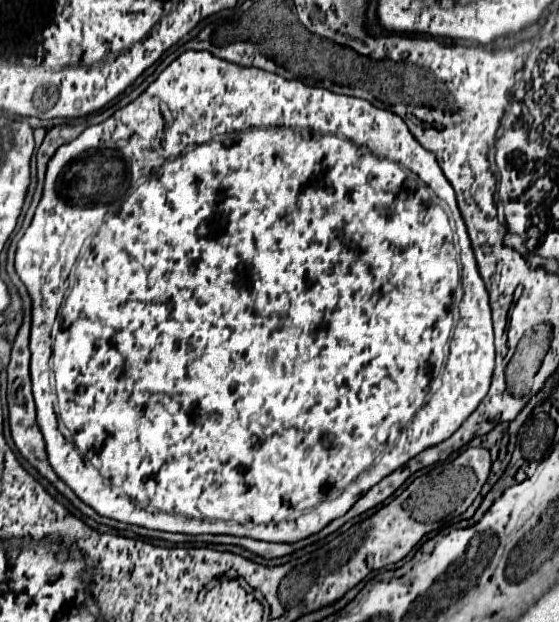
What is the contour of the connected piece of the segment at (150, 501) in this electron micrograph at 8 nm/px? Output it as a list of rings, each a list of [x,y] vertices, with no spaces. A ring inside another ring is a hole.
[[[184,51],[184,53],[182,53],[182,55],[180,55],[180,57],[178,57],[178,59],[174,59],[174,61],[172,61],[172,63],[170,63],[170,65],[168,65],[168,67],[166,67],[166,69],[164,69],[164,71],[162,71],[162,73],[160,73],[160,75],[158,75],[158,79],[156,79],[156,81],[154,81],[154,83],[150,83],[150,85],[148,85],[148,89],[146,89],[146,91],[144,91],[144,93],[142,93],[142,95],[140,95],[140,97],[138,97],[138,99],[134,99],[134,101],[132,101],[132,103],[130,103],[130,105],[126,105],[126,107],[122,107],[122,109],[118,109],[118,111],[116,111],[116,113],[114,113],[114,115],[112,115],[112,117],[110,117],[110,119],[106,119],[106,121],[104,121],[104,123],[98,123],[98,125],[92,125],[92,127],[88,127],[88,129],[84,129],[84,131],[82,131],[82,133],[80,133],[80,137],[76,137],[76,139],[74,139],[74,141],[72,141],[72,143],[68,143],[68,145],[62,145],[62,147],[60,147],[60,149],[58,149],[58,151],[56,151],[56,155],[54,155],[54,157],[52,157],[52,159],[50,159],[50,163],[48,163],[48,171],[46,171],[46,181],[44,181],[44,195],[42,195],[42,201],[40,201],[40,205],[38,205],[38,209],[36,209],[36,213],[34,213],[34,219],[32,219],[32,225],[30,225],[30,227],[28,227],[28,229],[26,229],[26,233],[24,233],[24,237],[22,237],[22,239],[20,239],[20,243],[18,243],[18,251],[16,251],[16,273],[18,273],[18,275],[20,275],[20,279],[22,279],[22,283],[24,283],[24,285],[26,285],[26,289],[28,289],[28,293],[30,293],[30,297],[32,297],[32,321],[31,321],[31,330],[30,330],[30,338],[29,338],[29,344],[30,344],[30,345],[29,345],[29,349],[30,349],[30,352],[31,352],[31,358],[30,358],[30,360],[31,360],[31,361],[30,361],[30,376],[31,376],[31,377],[30,377],[30,378],[31,378],[31,383],[32,383],[32,392],[33,392],[33,393],[32,393],[32,394],[33,394],[33,398],[34,398],[34,402],[35,402],[35,406],[36,406],[36,421],[37,421],[37,423],[38,423],[38,426],[39,426],[39,427],[40,427],[40,431],[42,431],[42,435],[44,435],[44,439],[46,439],[46,449],[48,449],[48,457],[50,457],[50,463],[52,463],[52,469],[54,469],[54,471],[56,471],[56,475],[58,475],[58,477],[60,477],[60,479],[62,479],[62,481],[64,481],[64,483],[66,483],[66,485],[68,485],[68,487],[70,487],[70,489],[72,489],[72,491],[74,491],[74,493],[76,493],[76,495],[78,495],[78,497],[80,497],[80,499],[82,499],[82,501],[84,501],[84,503],[86,503],[86,505],[90,505],[90,507],[92,507],[92,509],[96,509],[96,511],[98,511],[98,513],[100,513],[100,515],[104,515],[104,517],[110,517],[110,519],[116,519],[116,521],[122,521],[122,523],[132,523],[132,525],[140,525],[140,527],[146,527],[146,529],[158,529],[158,531],[170,531],[170,533],[188,533],[188,535],[202,535],[202,533],[212,533],[212,535],[236,535],[236,537],[250,537],[250,539],[258,539],[258,541],[270,541],[270,543],[296,543],[296,541],[302,541],[302,539],[306,539],[306,537],[310,537],[310,535],[314,535],[314,533],[318,533],[318,531],[322,531],[322,529],[324,529],[324,527],[326,527],[326,525],[328,525],[328,523],[330,523],[330,521],[334,521],[334,519],[338,519],[338,517],[342,517],[342,515],[344,515],[344,513],[346,513],[346,511],[348,511],[348,509],[350,509],[350,507],[352,507],[352,505],[354,505],[354,503],[356,503],[356,501],[358,501],[358,497],[362,497],[362,495],[364,495],[364,493],[366,493],[366,491],[368,491],[368,489],[372,489],[372,485],[374,485],[374,483],[378,483],[378,481],[382,481],[382,479],[384,479],[384,477],[386,477],[386,475],[390,475],[390,473],[392,473],[392,471],[396,471],[396,469],[398,469],[398,467],[402,467],[402,465],[406,465],[406,461],[410,461],[410,459],[412,459],[412,457],[416,457],[416,455],[418,455],[418,453],[422,453],[422,451],[424,451],[424,449],[428,449],[428,447],[434,447],[434,445],[438,445],[438,443],[442,443],[442,441],[444,441],[444,439],[448,439],[448,437],[450,437],[450,435],[452,435],[452,433],[454,433],[454,431],[456,431],[456,429],[458,429],[458,427],[460,427],[460,425],[462,425],[462,423],[464,423],[464,419],[466,419],[466,417],[468,417],[468,415],[470,415],[470,413],[472,413],[472,411],[474,411],[474,409],[476,409],[476,407],[478,407],[478,403],[480,403],[480,401],[482,401],[482,399],[484,399],[484,395],[486,395],[486,393],[488,393],[488,387],[490,387],[490,379],[492,379],[492,371],[494,371],[494,333],[492,333],[492,319],[490,319],[490,305],[488,305],[488,291],[486,291],[486,287],[484,287],[484,283],[482,283],[482,277],[480,277],[480,273],[478,273],[478,267],[476,267],[476,259],[474,259],[474,253],[472,253],[472,245],[470,245],[470,239],[468,239],[468,233],[466,233],[466,225],[464,225],[464,221],[462,221],[462,215],[461,215],[461,213],[460,213],[460,210],[459,210],[459,209],[458,209],[458,205],[457,205],[457,201],[456,201],[456,195],[455,195],[455,192],[454,192],[454,189],[452,189],[452,185],[450,185],[450,183],[448,183],[448,179],[446,179],[446,177],[444,177],[444,173],[442,173],[442,169],[440,169],[440,165],[438,165],[438,161],[436,161],[436,157],[434,157],[434,155],[432,155],[432,153],[430,153],[430,151],[426,151],[426,149],[424,149],[424,147],[422,147],[422,145],[420,145],[420,143],[418,143],[418,141],[416,141],[416,139],[414,139],[414,135],[410,135],[410,131],[408,131],[408,127],[406,127],[406,123],[404,123],[404,121],[402,121],[402,119],[400,119],[400,117],[398,117],[398,115],[394,115],[394,113],[390,113],[390,111],[384,111],[384,109],[378,109],[378,107],[374,107],[374,105],[370,105],[370,103],[368,103],[368,101],[364,101],[364,99],[358,99],[358,97],[348,97],[348,95],[336,95],[336,93],[330,93],[330,91],[328,91],[328,89],[322,89],[322,87],[308,87],[308,85],[304,85],[304,83],[300,83],[300,81],[286,81],[286,79],[284,79],[284,77],[278,77],[278,75],[276,75],[276,73],[266,73],[266,71],[262,71],[262,69],[254,69],[254,67],[242,67],[242,65],[234,65],[234,63],[228,63],[228,61],[222,61],[222,59],[218,59],[218,57],[214,57],[214,55],[212,55],[212,53],[208,53],[208,51]],[[162,101],[164,101],[164,103],[166,103],[166,105],[170,105],[170,111],[171,111],[171,112],[172,112],[172,115],[174,115],[174,123],[172,123],[172,125],[170,125],[170,127],[168,127],[168,129],[166,129],[166,133],[162,133],[162,127],[164,127],[164,117],[162,117],[162,113],[160,113],[160,103],[162,103]],[[188,145],[198,145],[198,147],[194,147],[194,149],[192,149],[192,151],[188,151],[188,153],[182,153],[182,151],[184,151],[184,149],[186,149],[186,147],[188,147]],[[160,165],[162,165],[162,169],[160,169],[160,171],[158,171],[158,173],[152,173],[152,175],[150,175],[150,177],[148,177],[148,179],[146,179],[146,181],[144,181],[144,183],[142,183],[142,185],[140,185],[140,187],[138,187],[138,189],[136,189],[136,191],[132,191],[132,189],[134,189],[134,185],[136,185],[136,181],[138,181],[138,179],[140,179],[140,177],[144,177],[144,175],[148,175],[148,173],[150,173],[150,171],[152,171],[152,169],[156,169],[156,167],[160,167]],[[88,237],[92,237],[92,245],[88,245],[88,249],[86,249],[86,253],[84,253],[84,257],[82,257],[82,259],[78,259],[78,255],[80,255],[80,249],[82,249],[82,245],[84,245],[84,241],[86,241],[86,239],[88,239]],[[76,261],[78,261],[78,265],[76,265],[76,269],[74,269],[74,277],[76,277],[76,282],[75,282],[75,284],[74,284],[74,287],[73,287],[73,288],[72,288],[72,289],[71,289],[71,292],[70,292],[70,294],[69,294],[69,295],[68,295],[68,299],[66,299],[66,303],[64,303],[64,307],[62,307],[62,309],[60,309],[60,305],[62,305],[62,299],[64,299],[64,293],[66,293],[66,290],[68,290],[68,288],[69,288],[69,275],[70,275],[70,272],[71,272],[71,271],[72,271],[72,267],[74,267],[74,263],[76,263]],[[58,309],[60,309],[60,319],[62,319],[62,325],[60,325],[60,331],[58,331],[58,335],[56,335],[56,341],[54,341],[54,345],[50,345],[50,344],[53,344],[53,339],[52,339],[52,337],[51,337],[51,336],[50,336],[50,335],[51,335],[51,330],[52,330],[52,326],[53,326],[53,324],[54,324],[54,322],[55,322],[55,321],[56,321],[56,319],[57,319],[57,316],[58,316]],[[51,356],[52,356],[52,361],[54,361],[54,367],[52,367],[52,369],[54,369],[54,377],[56,377],[56,385],[54,385],[54,387],[56,387],[56,399],[54,399],[54,395],[52,395],[52,387],[50,387],[50,365],[49,365],[49,363],[50,363],[50,358],[51,358]],[[332,493],[340,493],[340,495],[338,495],[338,497],[336,497],[336,499],[330,499],[330,495],[332,495]]]

